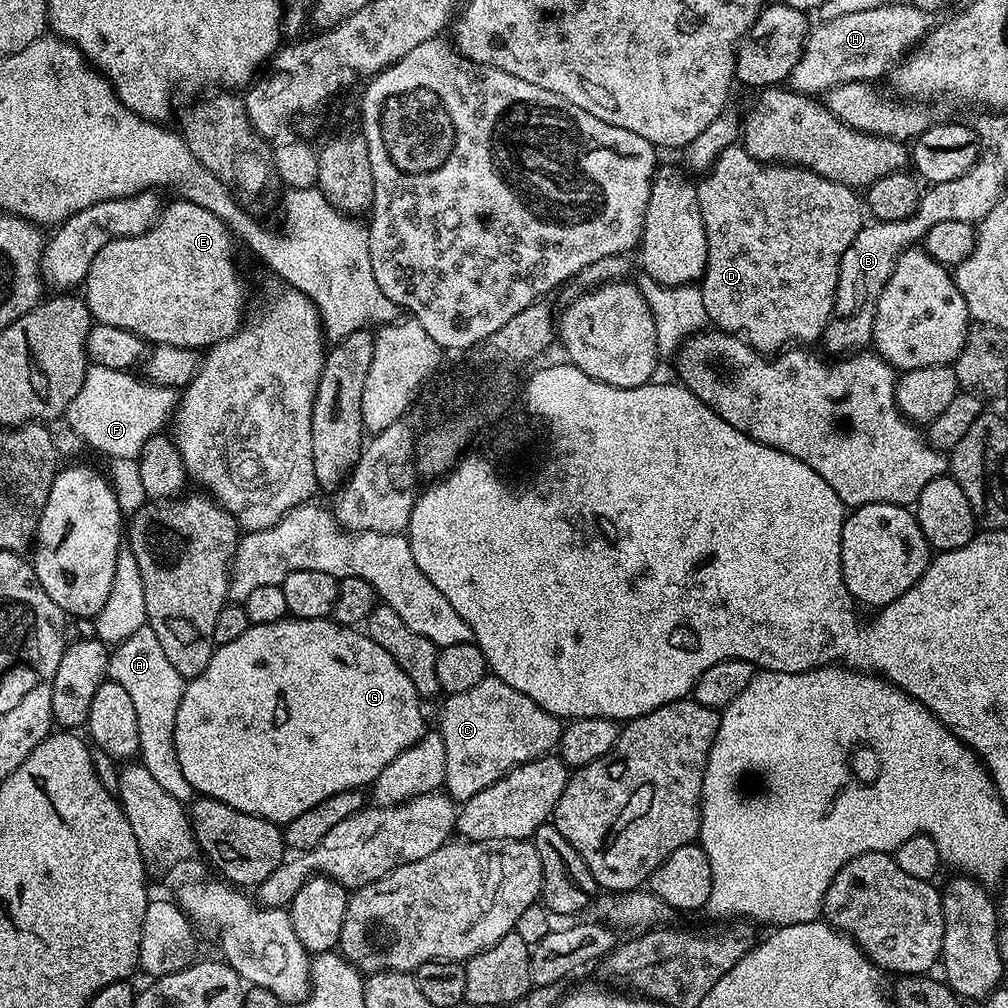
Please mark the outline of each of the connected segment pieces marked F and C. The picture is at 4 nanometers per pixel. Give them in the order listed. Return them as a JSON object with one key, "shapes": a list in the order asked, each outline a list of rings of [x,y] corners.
{"shapes":[[[[89,365],[82,390],[74,396],[64,415],[70,427],[88,447],[108,456],[109,459],[139,456],[142,446],[169,423],[178,403],[175,388],[153,384],[129,371],[113,370],[108,366]]],[[[488,674],[478,686],[445,699],[440,708],[438,731],[446,746],[443,791],[453,801],[474,798],[486,786],[501,780],[511,768],[547,756],[559,745],[561,717],[550,714],[526,694],[518,694],[497,676]]]]}

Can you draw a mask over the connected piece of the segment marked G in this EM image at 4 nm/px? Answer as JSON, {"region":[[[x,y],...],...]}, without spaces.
{"region":[[[285,618],[269,624],[253,624],[246,630],[246,634],[242,634],[242,638],[219,645],[213,652],[206,670],[185,683],[174,726],[174,749],[177,751],[183,777],[192,787],[193,793],[221,800],[226,802],[226,806],[234,806],[234,810],[261,816],[264,820],[273,820],[275,824],[283,826],[298,818],[298,814],[306,814],[310,806],[318,806],[318,802],[334,794],[360,790],[371,785],[372,781],[378,778],[380,771],[390,766],[394,758],[398,758],[398,754],[402,754],[424,737],[426,725],[420,704],[422,698],[414,690],[414,682],[406,678],[406,670],[402,670],[402,666],[398,666],[398,662],[394,662],[394,658],[390,658],[390,654],[386,654],[386,650],[382,650],[378,642],[371,640],[367,631],[357,630],[346,624],[337,624],[331,618]]]}

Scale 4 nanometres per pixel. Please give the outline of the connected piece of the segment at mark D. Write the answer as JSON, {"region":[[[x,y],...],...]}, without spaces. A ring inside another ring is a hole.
{"region":[[[733,146],[722,150],[722,154],[716,159],[715,164],[708,169],[707,172],[703,173],[702,179],[696,184],[696,197],[698,198],[698,206],[700,207],[700,213],[702,214],[702,222],[704,223],[704,229],[706,230],[706,250],[708,251],[708,257],[706,258],[706,270],[704,271],[702,279],[699,281],[698,287],[702,294],[702,302],[706,306],[706,314],[708,315],[709,321],[721,332],[731,332],[733,336],[739,336],[740,339],[746,341],[751,348],[755,348],[756,351],[765,354],[776,354],[781,350],[787,349],[792,345],[808,346],[811,340],[819,341],[824,335],[824,331],[827,328],[828,321],[834,316],[832,307],[836,304],[836,288],[841,287],[841,273],[839,270],[840,256],[844,255],[846,248],[853,242],[855,235],[858,234],[862,227],[862,220],[860,220],[860,208],[862,212],[862,200],[860,200],[853,189],[846,187],[844,184],[834,182],[830,178],[822,178],[822,174],[814,174],[809,168],[798,168],[794,164],[764,164],[761,160],[756,160],[746,151],[742,146]]]}

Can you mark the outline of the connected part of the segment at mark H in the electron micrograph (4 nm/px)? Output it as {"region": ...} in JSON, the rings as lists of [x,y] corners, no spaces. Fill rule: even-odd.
{"region":[[[887,2],[876,9],[861,10],[858,13],[843,14],[840,18],[828,21],[825,24],[817,23],[811,29],[804,43],[804,53],[798,58],[790,77],[790,87],[793,92],[802,92],[813,98],[827,94],[830,89],[840,84],[850,82],[879,81],[879,76],[889,71],[911,49],[920,43],[934,27],[933,13],[918,10],[910,2],[893,4]]]}

